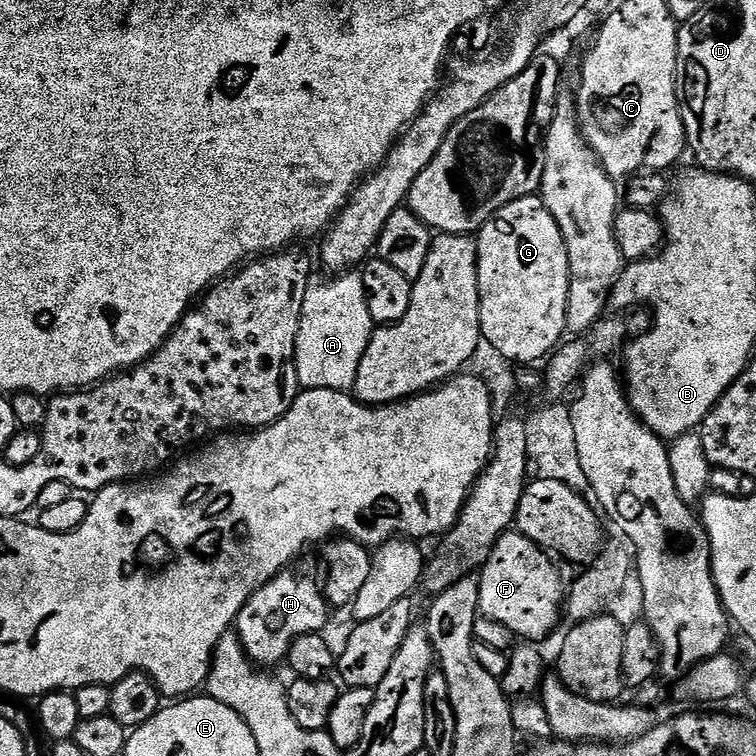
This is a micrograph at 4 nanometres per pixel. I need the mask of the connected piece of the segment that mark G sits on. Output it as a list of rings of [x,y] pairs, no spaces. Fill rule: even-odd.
[[[539,195],[524,196],[498,209],[496,215],[484,224],[478,233],[476,254],[481,337],[489,339],[498,353],[517,365],[528,364],[531,360],[543,361],[565,339],[564,332],[569,331],[568,255],[558,222],[554,222]]]

